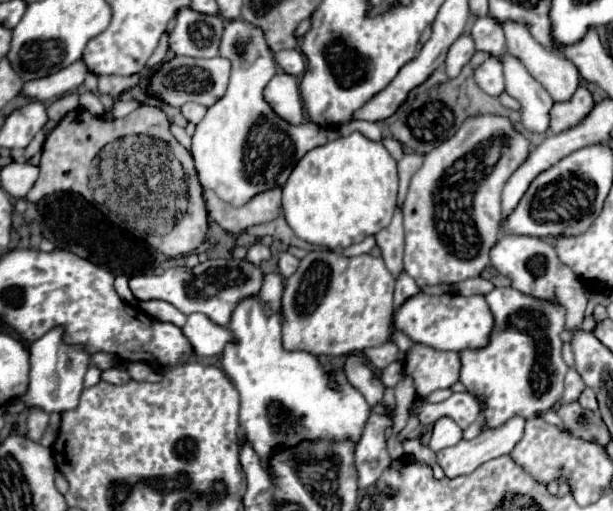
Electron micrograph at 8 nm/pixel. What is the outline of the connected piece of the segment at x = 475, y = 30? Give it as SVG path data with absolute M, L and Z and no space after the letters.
M493 17L475 19L469 27L469 33L475 39L475 47L479 51L485 51L493 57L501 57L505 53L505 37Z

